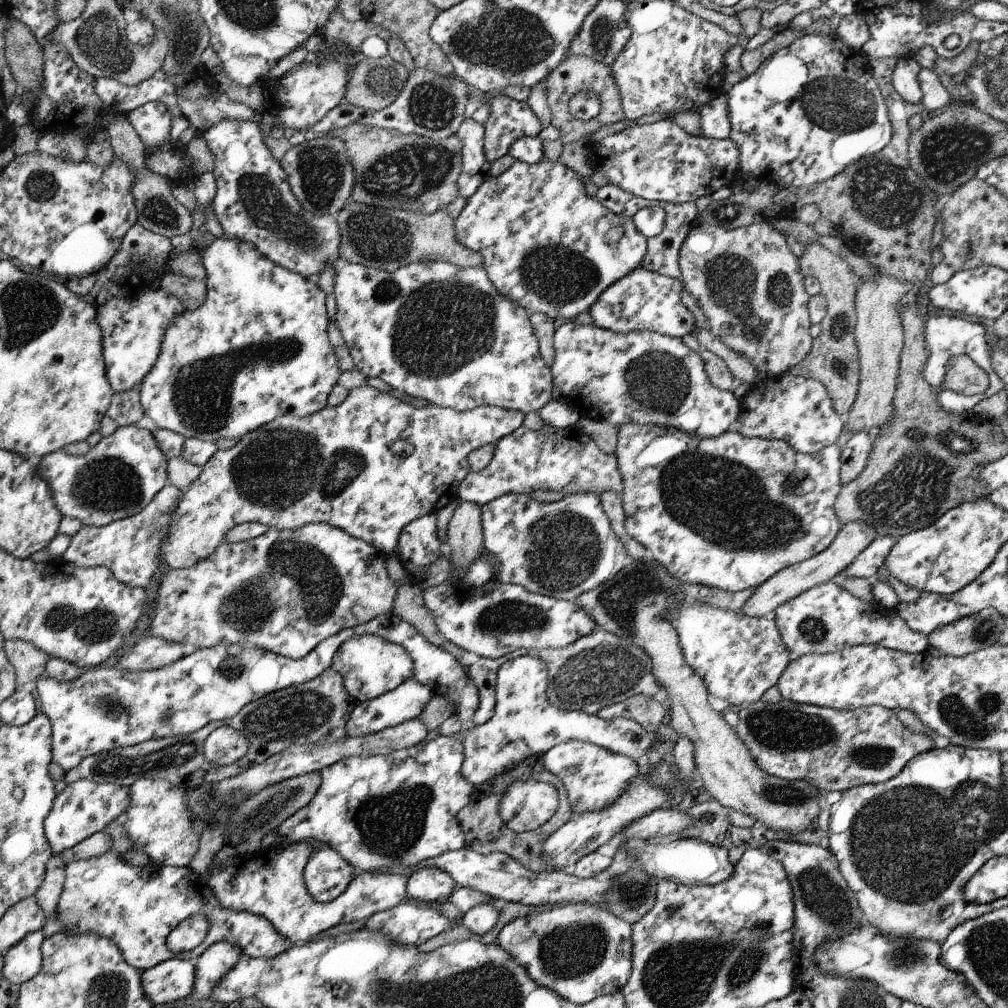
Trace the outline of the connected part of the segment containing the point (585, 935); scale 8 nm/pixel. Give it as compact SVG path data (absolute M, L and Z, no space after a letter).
M564 902L564 906L536 906L536 910L528 910L528 914L521 913L500 930L497 943L526 968L537 985L583 1005L600 995L621 992L628 982L632 928L624 919L596 910L592 904Z

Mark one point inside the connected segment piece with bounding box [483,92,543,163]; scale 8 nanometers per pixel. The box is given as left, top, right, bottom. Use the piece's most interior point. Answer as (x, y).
(509, 119)

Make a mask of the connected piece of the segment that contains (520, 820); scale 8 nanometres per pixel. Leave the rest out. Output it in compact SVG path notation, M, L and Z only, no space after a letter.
M517 776L501 801L500 816L516 833L535 831L552 818L558 805L558 791L550 783Z

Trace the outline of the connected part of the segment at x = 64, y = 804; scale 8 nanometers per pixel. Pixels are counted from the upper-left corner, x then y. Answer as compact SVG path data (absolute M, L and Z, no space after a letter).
M86 779L67 784L62 794L56 798L54 808L45 822L47 839L51 843L54 855L72 849L94 833L104 831L112 820L126 813L130 805L130 787L117 783L97 783Z

